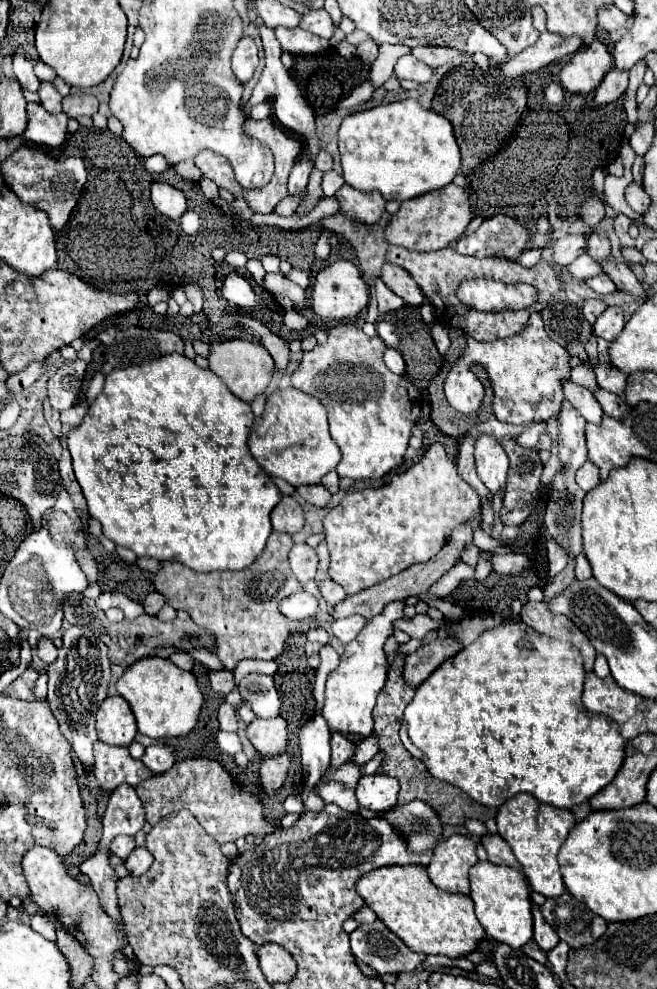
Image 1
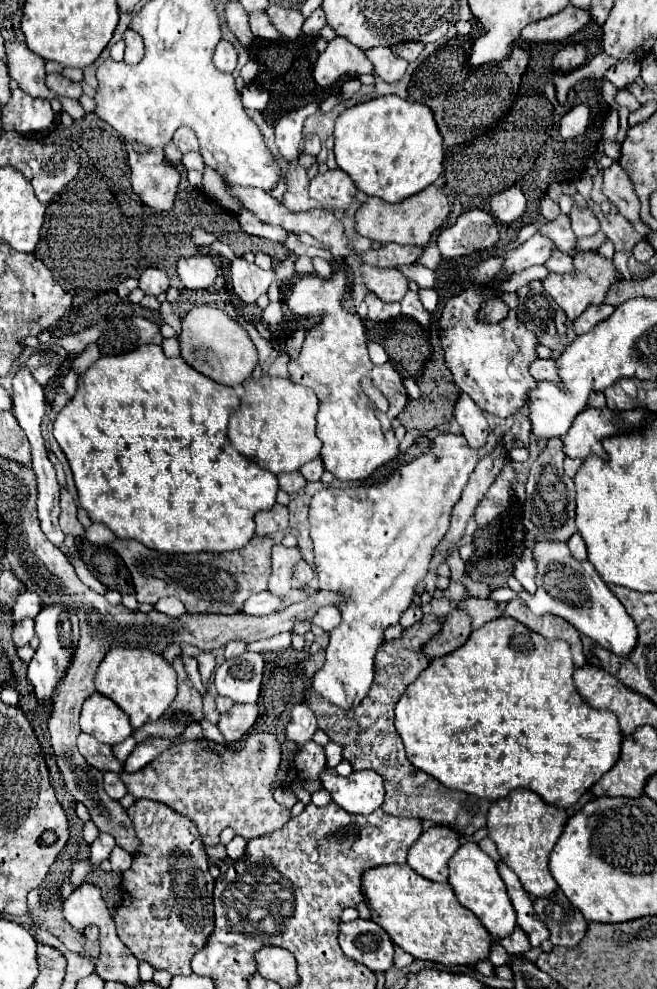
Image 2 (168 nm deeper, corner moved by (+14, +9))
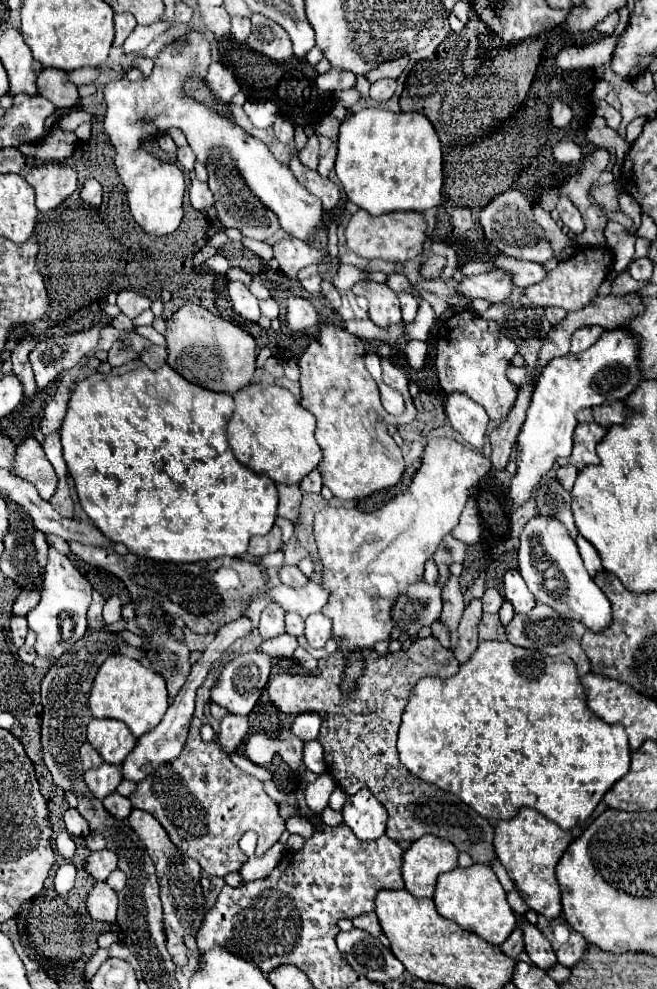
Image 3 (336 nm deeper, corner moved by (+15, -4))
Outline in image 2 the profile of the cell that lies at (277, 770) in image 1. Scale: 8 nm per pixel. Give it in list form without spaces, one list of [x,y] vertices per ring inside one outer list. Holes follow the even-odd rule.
[[[252,734],[244,748],[240,750],[228,750],[226,746],[218,746],[210,740],[198,740],[198,742],[184,742],[178,746],[172,746],[170,750],[162,752],[158,760],[150,762],[142,770],[134,774],[120,772],[122,782],[128,788],[128,794],[132,794],[136,800],[150,798],[158,802],[166,802],[176,812],[188,816],[200,830],[200,836],[206,846],[216,846],[220,832],[230,826],[236,834],[250,840],[256,836],[270,834],[278,828],[282,828],[290,820],[290,810],[280,806],[272,798],[272,782],[278,772],[280,764],[280,744],[274,734]]]

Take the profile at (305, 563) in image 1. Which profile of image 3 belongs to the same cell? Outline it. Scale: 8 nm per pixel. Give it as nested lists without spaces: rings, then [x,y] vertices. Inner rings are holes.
[[[271,603],[271,605],[267,605],[263,609],[261,621],[259,621],[259,627],[257,627],[263,641],[279,637],[279,635],[285,633],[285,621],[283,621],[283,617],[285,617],[285,611],[279,605],[275,605],[275,603]]]

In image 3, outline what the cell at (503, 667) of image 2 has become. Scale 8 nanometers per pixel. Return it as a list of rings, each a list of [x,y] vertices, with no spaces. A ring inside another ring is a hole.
[[[507,641],[479,643],[471,659],[449,679],[421,679],[403,711],[397,749],[413,775],[457,795],[485,819],[509,821],[521,807],[533,807],[563,829],[585,821],[631,763],[625,729],[605,723],[587,707],[585,687],[569,655],[549,657]]]

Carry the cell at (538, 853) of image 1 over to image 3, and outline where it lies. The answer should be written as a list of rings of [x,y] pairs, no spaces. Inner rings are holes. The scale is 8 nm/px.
[[[523,807],[515,819],[499,821],[495,827],[495,849],[501,865],[507,869],[523,901],[535,913],[545,915],[547,919],[555,919],[561,913],[561,893],[555,877],[555,867],[569,847],[569,839],[573,839],[569,831],[563,831],[559,825],[529,807]]]

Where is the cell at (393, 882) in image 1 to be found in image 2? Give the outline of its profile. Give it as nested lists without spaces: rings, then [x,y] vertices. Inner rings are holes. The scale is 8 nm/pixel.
[[[390,864],[390,866],[374,866],[370,870],[366,870],[366,874],[362,874],[362,892],[366,898],[366,904],[372,912],[370,920],[374,920],[378,926],[382,926],[392,942],[396,946],[400,946],[402,950],[406,950],[408,954],[422,958],[422,960],[432,960],[432,962],[440,962],[446,966],[474,966],[480,958],[486,958],[488,950],[490,950],[490,942],[492,936],[486,932],[486,928],[482,926],[482,922],[478,922],[478,918],[466,910],[466,906],[462,906],[452,890],[452,886],[448,882],[430,882],[422,876],[418,876],[408,864]]]

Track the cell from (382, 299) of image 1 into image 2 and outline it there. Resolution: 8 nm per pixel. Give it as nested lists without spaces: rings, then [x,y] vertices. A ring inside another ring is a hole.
[[[370,290],[364,296],[364,302],[368,306],[368,318],[370,320],[390,320],[400,316],[400,304],[396,302],[382,302],[378,296],[370,294]]]

